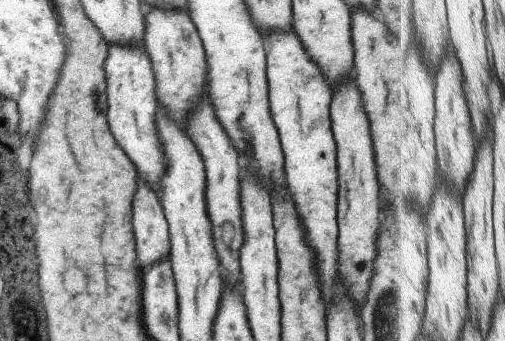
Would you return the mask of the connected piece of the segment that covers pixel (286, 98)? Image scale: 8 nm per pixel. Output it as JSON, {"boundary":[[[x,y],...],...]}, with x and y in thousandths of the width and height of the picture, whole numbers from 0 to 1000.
{"boundary":[[[580,82],[525,111],[525,217],[531,334],[550,387],[560,457],[562,537],[582,581],[590,633],[610,686],[610,716],[630,745],[638,862],[650,880],[665,762],[665,481],[661,411],[650,358],[653,270],[634,199],[610,170]]]}

